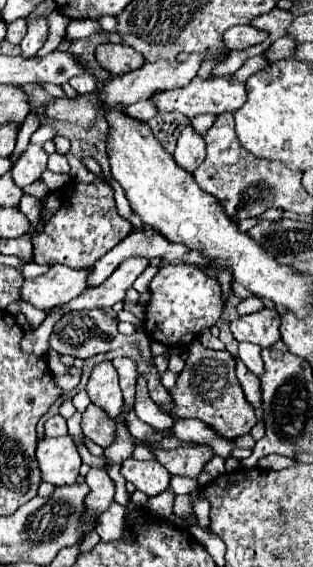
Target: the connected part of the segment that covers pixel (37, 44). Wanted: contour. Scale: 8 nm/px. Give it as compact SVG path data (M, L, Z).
M40 17L40 19L36 19L36 21L28 21L28 33L26 33L26 37L22 39L22 43L20 43L20 49L22 49L20 57L24 57L24 59L34 57L34 55L42 49L46 37L48 37L46 17Z

